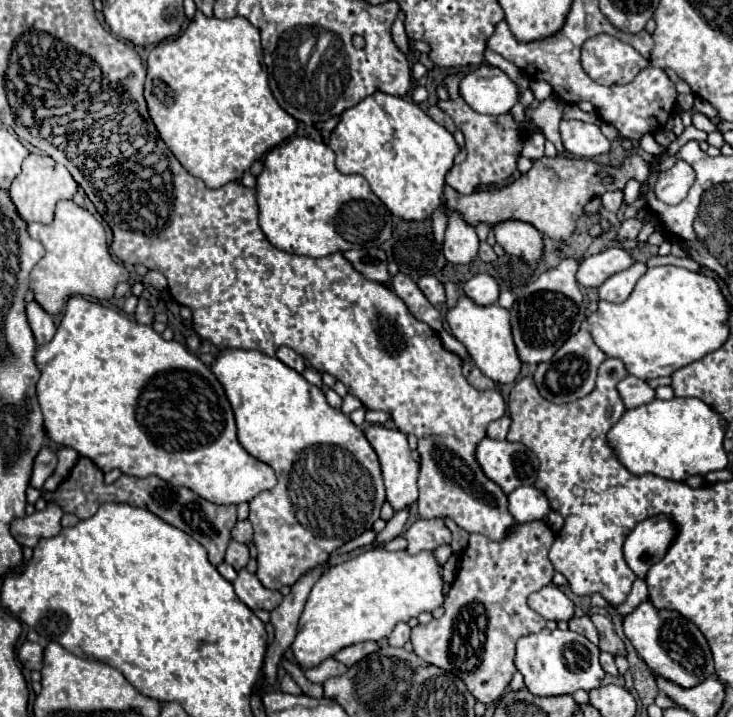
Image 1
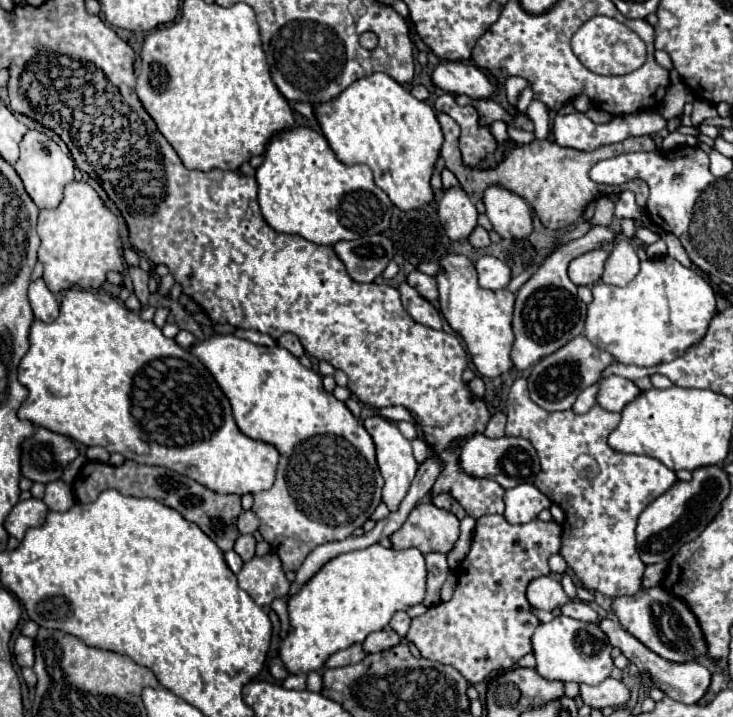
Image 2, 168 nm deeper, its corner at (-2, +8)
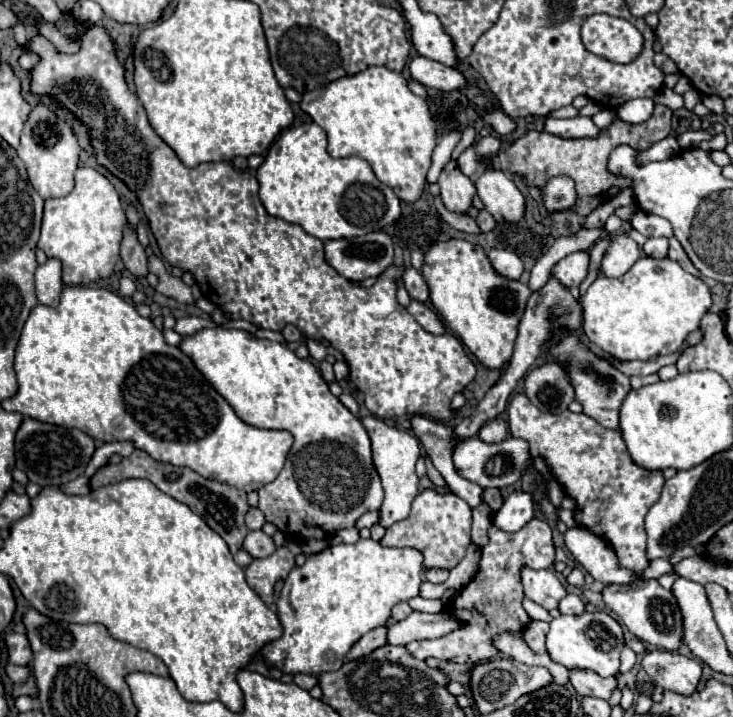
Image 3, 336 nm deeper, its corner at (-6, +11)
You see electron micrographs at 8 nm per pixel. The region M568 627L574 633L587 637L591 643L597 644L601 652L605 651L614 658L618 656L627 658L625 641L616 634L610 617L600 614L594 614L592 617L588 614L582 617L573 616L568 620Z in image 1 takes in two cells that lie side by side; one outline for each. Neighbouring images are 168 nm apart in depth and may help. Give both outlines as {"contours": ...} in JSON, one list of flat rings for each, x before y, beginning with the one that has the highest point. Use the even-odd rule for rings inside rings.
{"contours":[[[584,614,582,617,573,616,568,620,568,627,574,633,580,633,580,635,587,637,591,643,597,644,599,642,598,631,588,614]],[[594,614,591,617,592,623,594,623,599,636,599,642,597,647,600,651,613,655,614,658,618,656,624,656,627,658,627,650,625,647,625,641,623,641,614,630,615,627,612,624,610,617,604,615]]]}

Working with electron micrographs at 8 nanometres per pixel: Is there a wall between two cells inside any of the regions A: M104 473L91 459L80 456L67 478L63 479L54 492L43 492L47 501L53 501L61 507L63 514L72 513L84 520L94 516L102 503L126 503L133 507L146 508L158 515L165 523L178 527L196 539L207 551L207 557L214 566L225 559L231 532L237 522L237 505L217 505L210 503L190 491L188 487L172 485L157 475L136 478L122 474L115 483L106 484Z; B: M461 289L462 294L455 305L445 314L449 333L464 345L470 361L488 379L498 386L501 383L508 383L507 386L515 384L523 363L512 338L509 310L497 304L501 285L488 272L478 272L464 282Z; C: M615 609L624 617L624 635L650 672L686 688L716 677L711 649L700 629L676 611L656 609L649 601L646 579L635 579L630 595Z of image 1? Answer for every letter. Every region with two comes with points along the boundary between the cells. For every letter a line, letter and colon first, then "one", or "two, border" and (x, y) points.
A: one
B: two, border (462, 292), (481, 305), (496, 303)
C: two, border (648, 600), (643, 600), (630, 613), (623, 616)

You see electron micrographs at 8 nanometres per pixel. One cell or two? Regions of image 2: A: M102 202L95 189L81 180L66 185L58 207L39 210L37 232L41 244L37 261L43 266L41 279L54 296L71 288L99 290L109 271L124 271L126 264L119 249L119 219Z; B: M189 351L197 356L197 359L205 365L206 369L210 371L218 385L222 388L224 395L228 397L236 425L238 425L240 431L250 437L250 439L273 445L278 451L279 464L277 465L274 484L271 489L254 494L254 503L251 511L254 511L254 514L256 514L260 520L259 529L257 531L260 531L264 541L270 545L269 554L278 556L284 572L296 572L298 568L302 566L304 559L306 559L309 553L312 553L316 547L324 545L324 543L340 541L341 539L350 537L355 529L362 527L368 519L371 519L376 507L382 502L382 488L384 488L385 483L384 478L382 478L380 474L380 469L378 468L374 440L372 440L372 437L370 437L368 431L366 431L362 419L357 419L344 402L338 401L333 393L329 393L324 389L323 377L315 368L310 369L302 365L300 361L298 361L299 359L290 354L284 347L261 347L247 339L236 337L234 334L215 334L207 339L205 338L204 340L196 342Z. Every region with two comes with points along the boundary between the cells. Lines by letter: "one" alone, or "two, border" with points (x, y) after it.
A: one
B: one

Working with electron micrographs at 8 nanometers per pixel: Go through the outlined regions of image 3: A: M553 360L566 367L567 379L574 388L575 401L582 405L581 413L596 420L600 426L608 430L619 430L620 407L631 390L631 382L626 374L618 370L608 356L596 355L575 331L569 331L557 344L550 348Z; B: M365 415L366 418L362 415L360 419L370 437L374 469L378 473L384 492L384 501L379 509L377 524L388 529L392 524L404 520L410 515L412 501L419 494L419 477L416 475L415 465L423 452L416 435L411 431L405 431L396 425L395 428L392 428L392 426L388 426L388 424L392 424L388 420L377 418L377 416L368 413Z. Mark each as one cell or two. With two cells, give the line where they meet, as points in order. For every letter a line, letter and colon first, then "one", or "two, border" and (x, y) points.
A: one
B: one

